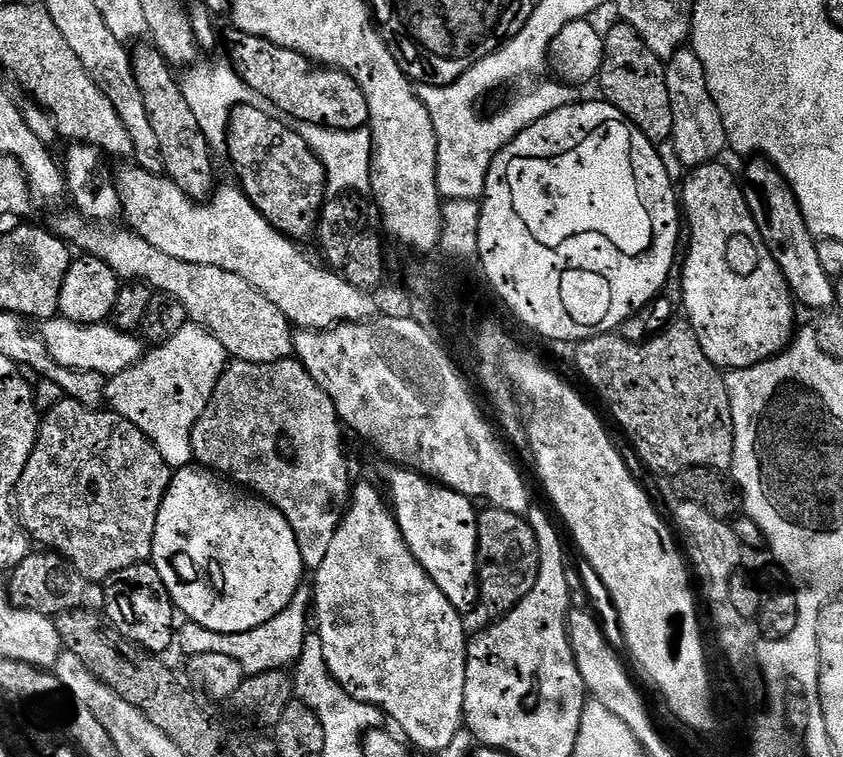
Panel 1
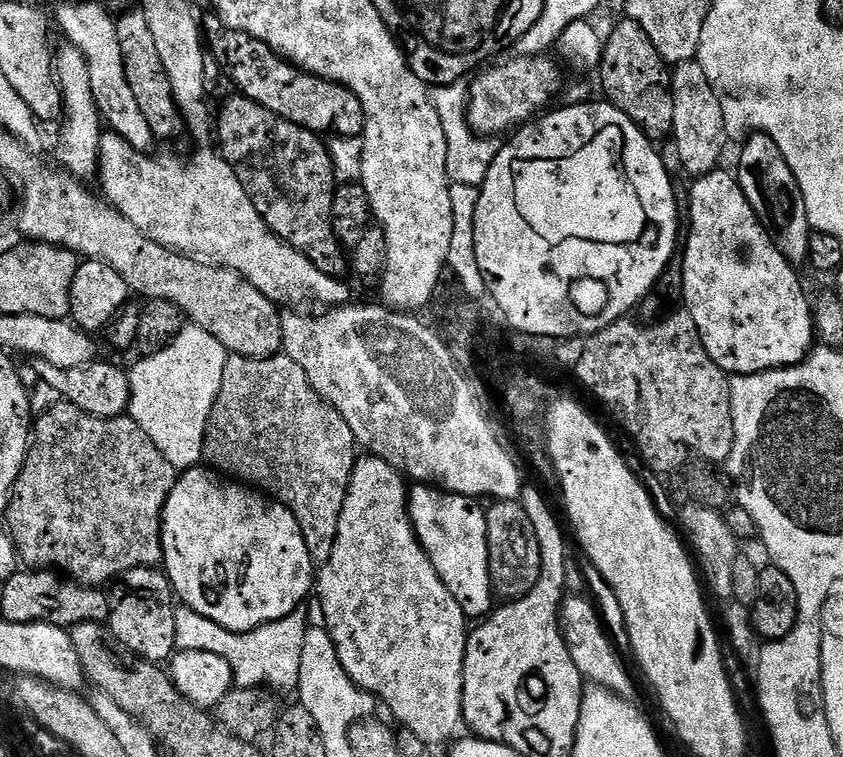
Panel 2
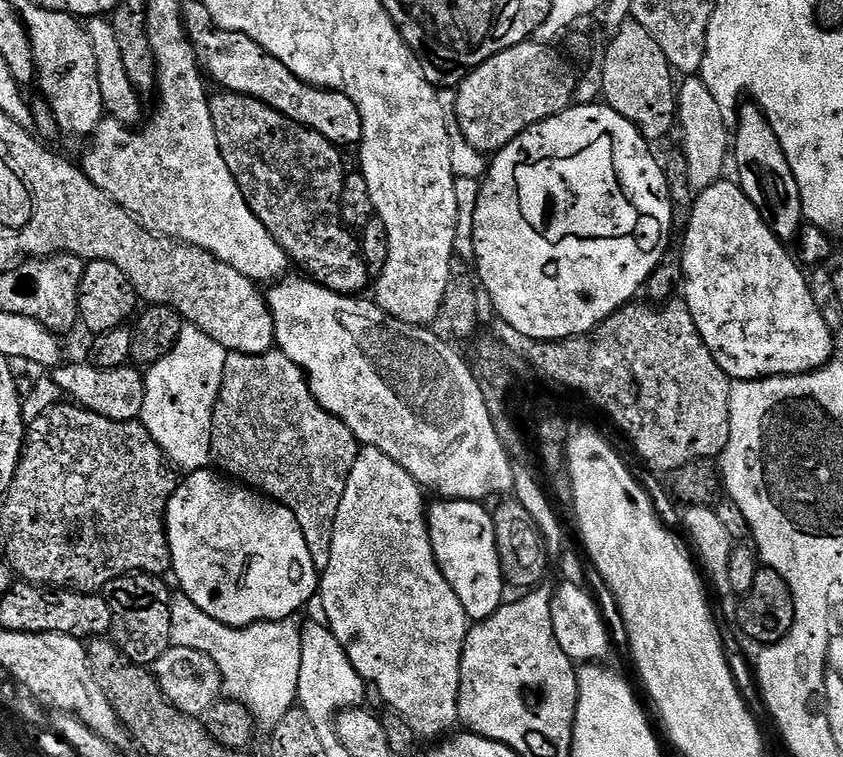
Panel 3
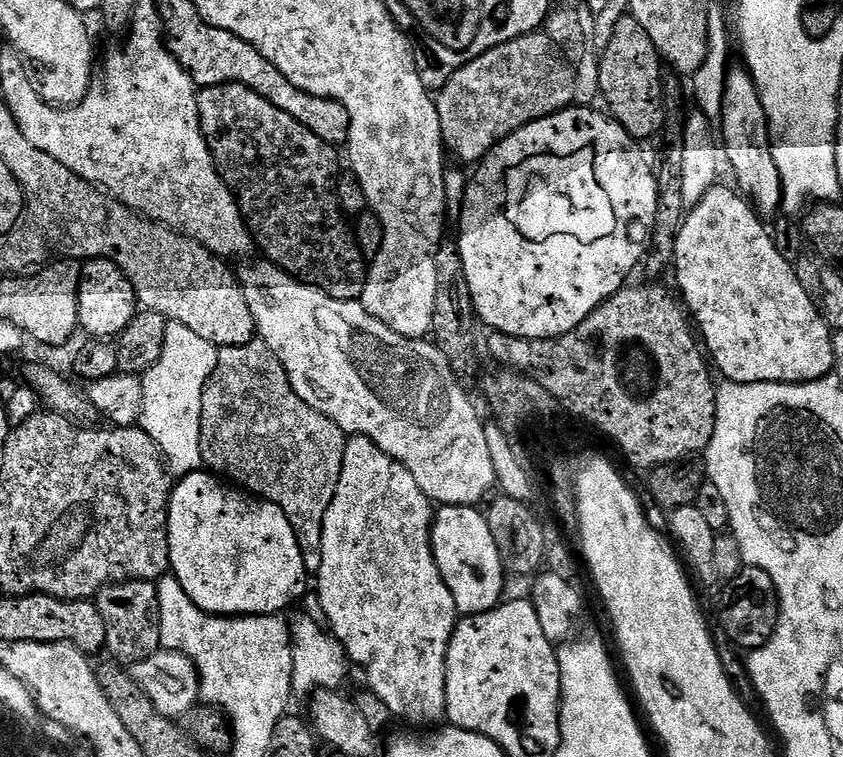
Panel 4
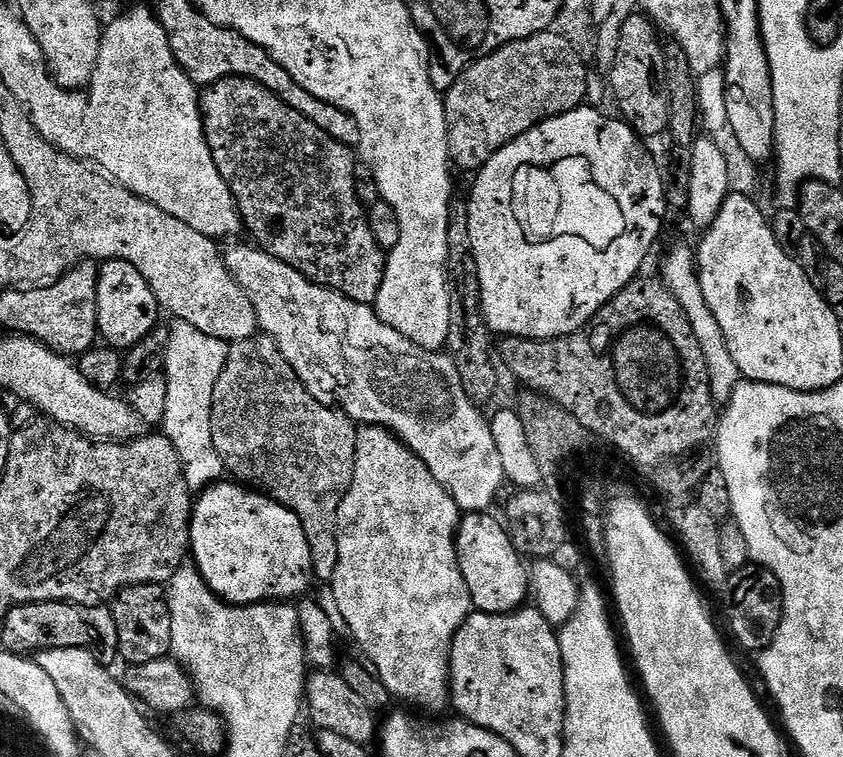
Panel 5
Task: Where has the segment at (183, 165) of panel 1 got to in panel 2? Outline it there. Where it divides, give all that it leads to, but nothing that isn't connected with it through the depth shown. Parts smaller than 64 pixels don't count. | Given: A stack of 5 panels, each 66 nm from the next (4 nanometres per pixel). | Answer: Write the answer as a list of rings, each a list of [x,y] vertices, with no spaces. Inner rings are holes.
[[[140,10],[124,12],[121,16],[115,17],[115,24],[119,49],[122,50],[126,81],[134,92],[135,101],[138,102],[138,107],[142,110],[147,125],[150,126],[157,141],[174,139],[180,131],[185,131],[185,119],[176,105],[166,67],[162,64],[160,42],[154,40],[151,24],[146,22],[146,14]]]

